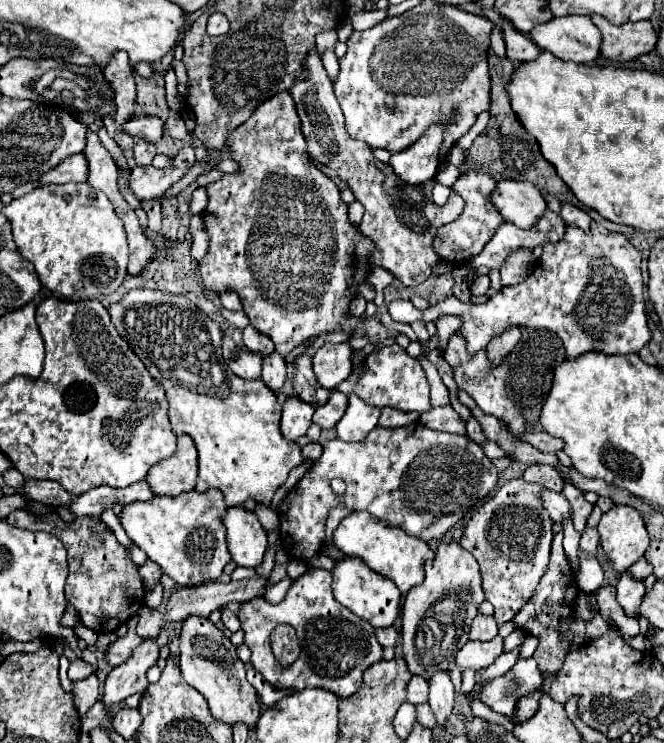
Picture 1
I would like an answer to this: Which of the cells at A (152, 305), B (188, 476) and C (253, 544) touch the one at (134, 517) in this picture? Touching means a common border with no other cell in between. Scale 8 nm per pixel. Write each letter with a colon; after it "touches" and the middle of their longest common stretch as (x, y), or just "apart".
A: touches (214, 488)
B: touches (174, 495)
C: touches (226, 533)

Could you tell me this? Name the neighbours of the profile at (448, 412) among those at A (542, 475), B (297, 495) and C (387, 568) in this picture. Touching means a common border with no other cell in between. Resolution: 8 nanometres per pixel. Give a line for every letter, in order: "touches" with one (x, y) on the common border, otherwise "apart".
A: apart
B: touches (439, 430)
C: apart

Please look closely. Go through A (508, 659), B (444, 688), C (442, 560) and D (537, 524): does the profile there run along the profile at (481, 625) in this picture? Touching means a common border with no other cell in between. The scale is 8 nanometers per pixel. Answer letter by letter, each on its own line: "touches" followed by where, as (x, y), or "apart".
A: apart
B: apart
C: touches (468, 627)
D: touches (495, 621)

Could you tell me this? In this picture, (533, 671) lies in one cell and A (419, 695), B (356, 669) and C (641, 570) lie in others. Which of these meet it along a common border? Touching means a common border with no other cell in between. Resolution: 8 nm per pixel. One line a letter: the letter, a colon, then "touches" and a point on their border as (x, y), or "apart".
A: apart
B: apart
C: apart

